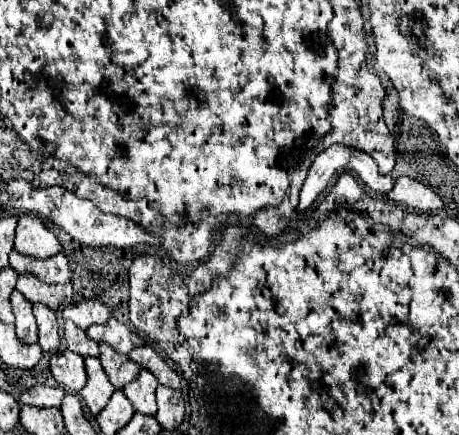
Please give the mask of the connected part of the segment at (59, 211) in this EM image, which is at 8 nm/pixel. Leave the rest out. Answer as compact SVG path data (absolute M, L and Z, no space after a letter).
M38 187L38 193L30 197L30 201L24 201L30 205L30 213L46 217L60 229L64 229L72 239L92 245L92 247L134 247L140 243L148 245L158 245L158 237L142 229L138 223L132 219L122 219L116 215L106 215L98 211L88 199L80 199L74 193L69 192L64 187Z

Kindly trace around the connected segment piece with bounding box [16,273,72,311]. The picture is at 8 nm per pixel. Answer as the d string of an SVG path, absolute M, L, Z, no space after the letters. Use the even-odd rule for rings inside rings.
M24 273L24 275L18 277L16 289L18 289L30 303L44 303L46 307L52 307L54 311L56 311L60 305L70 303L70 299L72 299L72 283L52 285L52 283L40 281L36 275L30 275L30 273Z

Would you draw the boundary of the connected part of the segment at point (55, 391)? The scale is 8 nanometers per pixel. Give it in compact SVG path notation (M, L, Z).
M36 385L20 395L20 403L34 405L34 407L60 407L66 391L62 387L50 385Z

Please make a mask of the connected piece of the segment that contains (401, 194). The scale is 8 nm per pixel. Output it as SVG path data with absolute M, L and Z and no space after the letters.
M406 175L396 179L392 191L388 193L388 199L418 211L438 211L442 207L442 199L430 187Z

